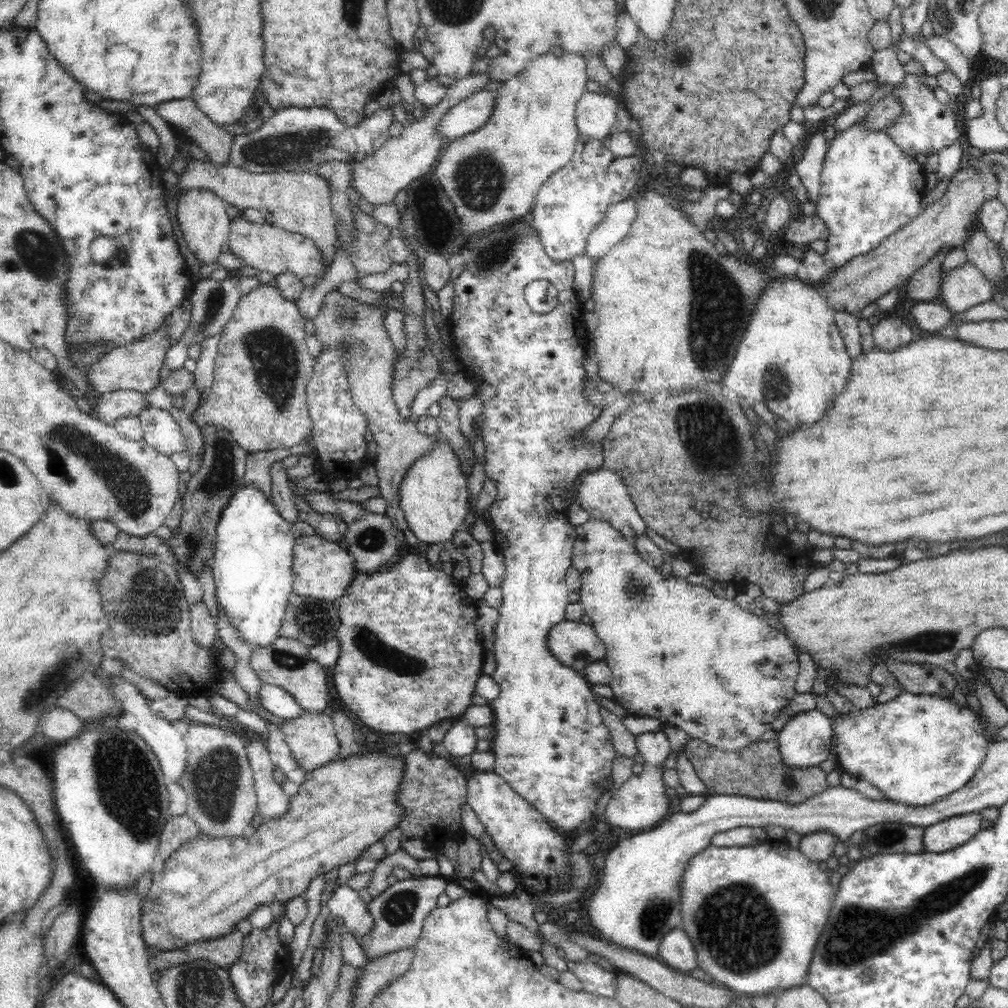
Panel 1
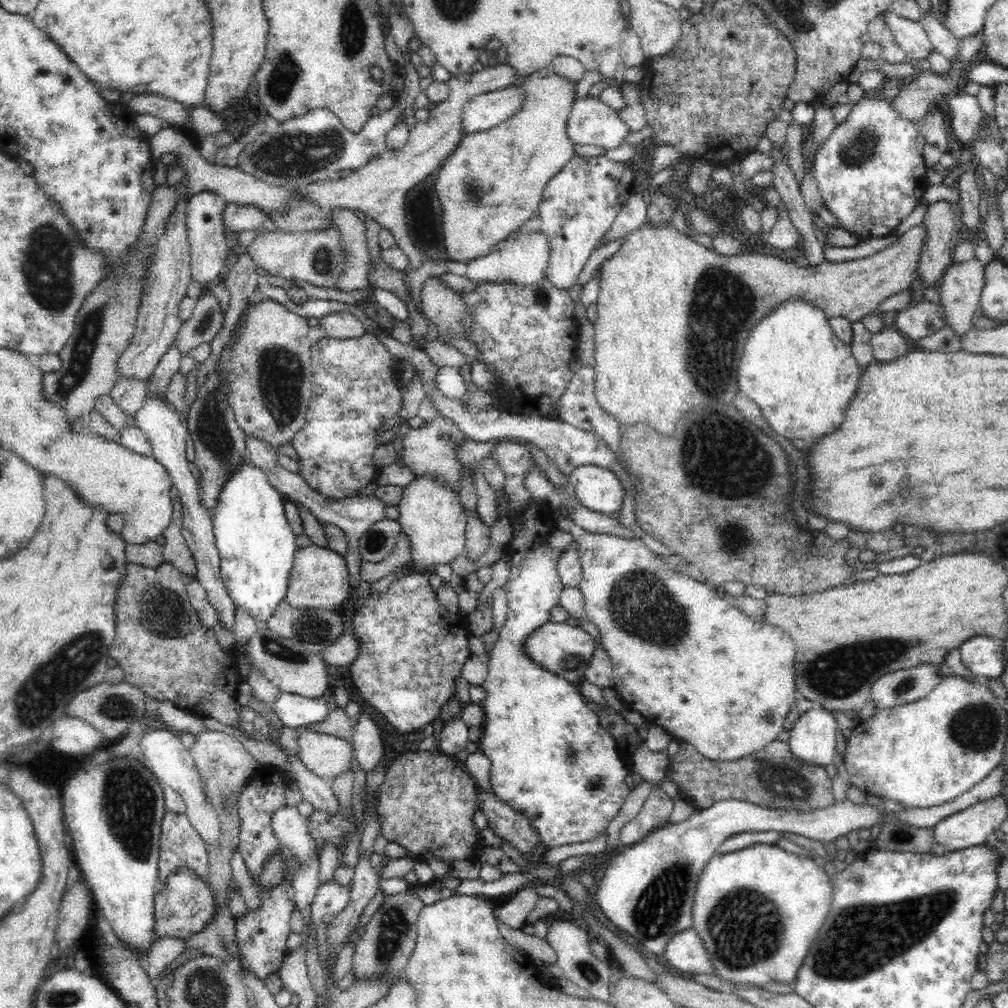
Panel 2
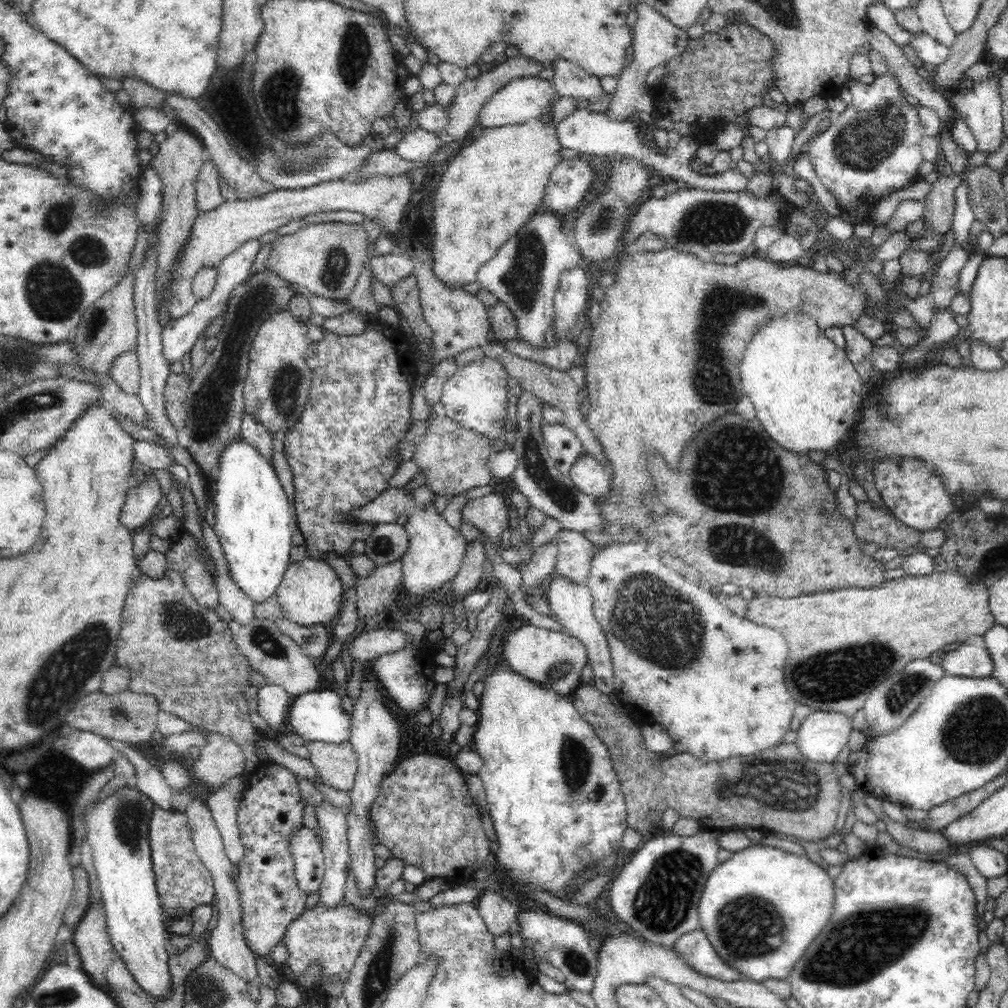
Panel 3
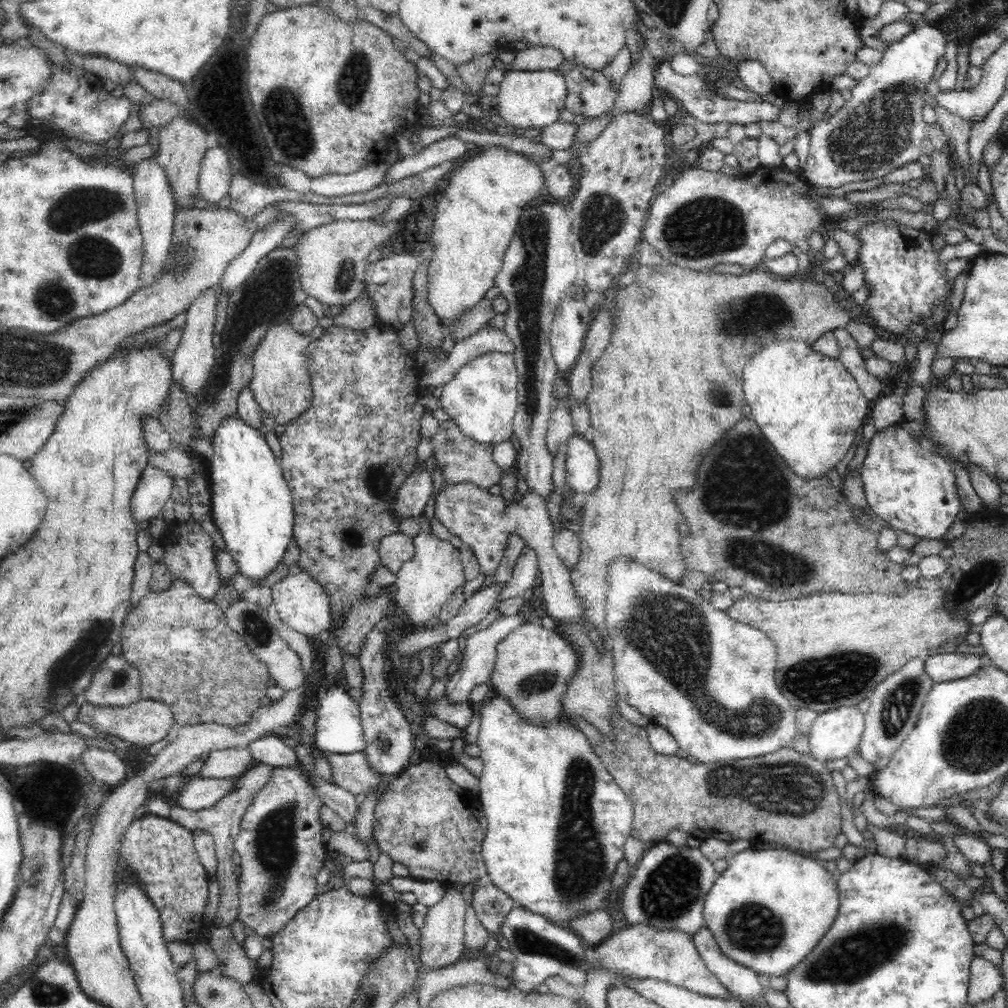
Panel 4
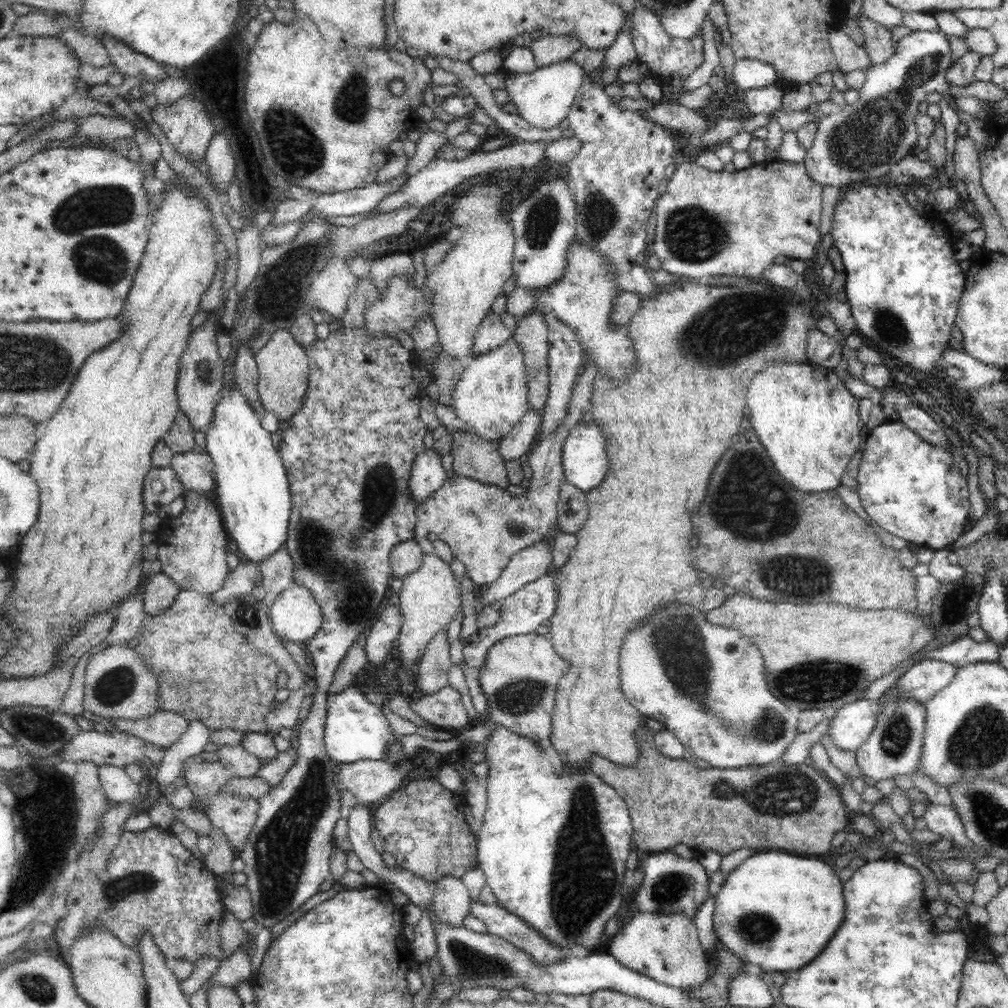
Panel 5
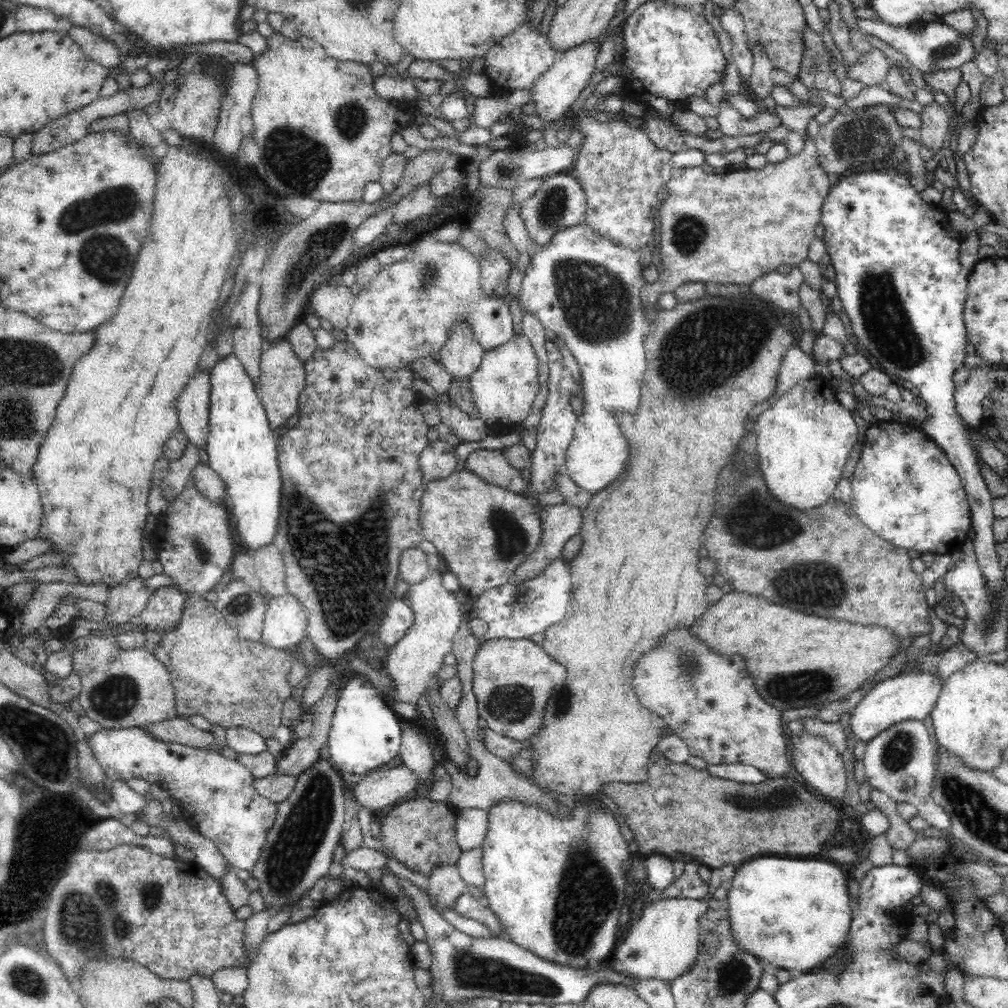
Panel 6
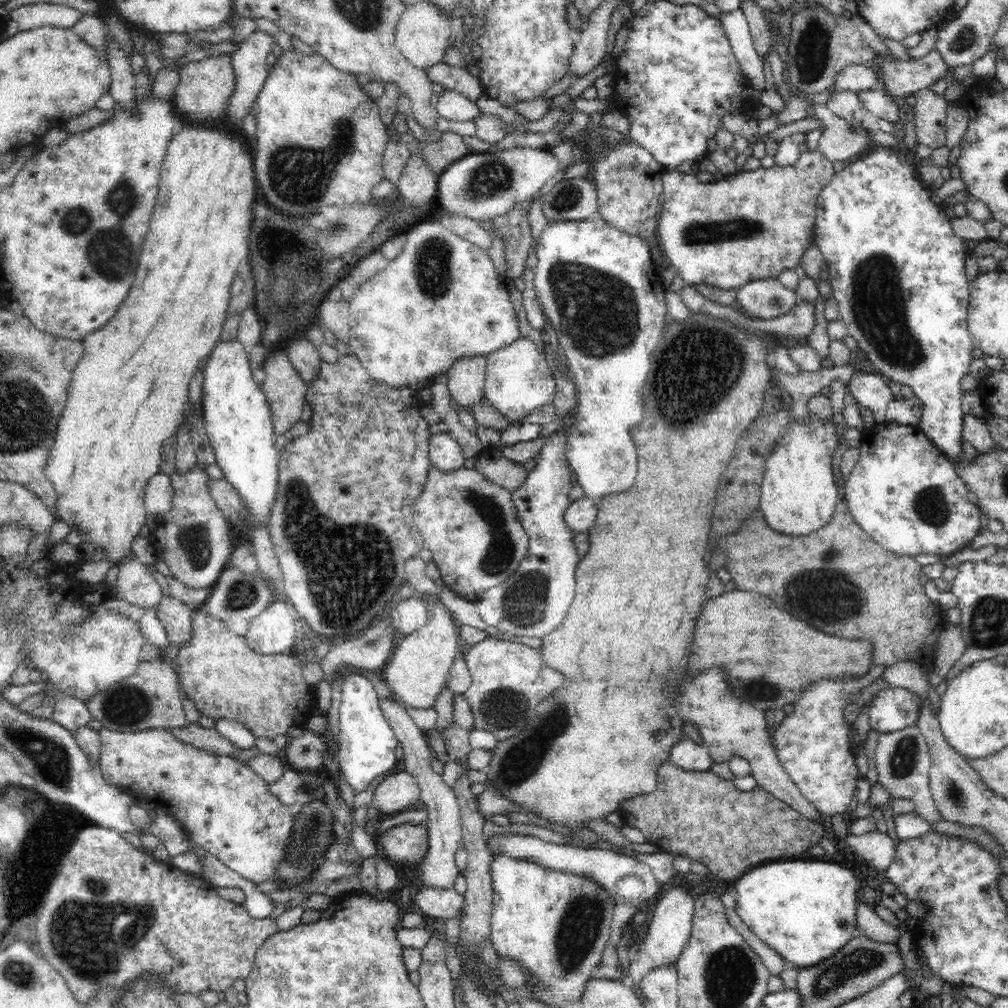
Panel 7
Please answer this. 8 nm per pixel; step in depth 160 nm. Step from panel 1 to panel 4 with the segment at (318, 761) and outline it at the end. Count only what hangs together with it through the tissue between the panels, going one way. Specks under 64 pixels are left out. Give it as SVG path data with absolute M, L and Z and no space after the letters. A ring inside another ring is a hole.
M364 752L349 755L325 754L334 782L354 796L376 791L382 784L382 775L369 763Z

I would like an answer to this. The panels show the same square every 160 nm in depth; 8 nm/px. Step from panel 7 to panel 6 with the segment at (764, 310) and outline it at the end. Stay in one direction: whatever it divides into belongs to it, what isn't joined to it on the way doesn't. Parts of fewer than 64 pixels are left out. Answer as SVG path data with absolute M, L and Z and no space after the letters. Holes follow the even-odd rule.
M796 265L791 268L788 276L782 275L779 271L769 272L746 288L760 301L770 302L778 310L788 312L795 311L800 306L798 290L804 282L799 265Z

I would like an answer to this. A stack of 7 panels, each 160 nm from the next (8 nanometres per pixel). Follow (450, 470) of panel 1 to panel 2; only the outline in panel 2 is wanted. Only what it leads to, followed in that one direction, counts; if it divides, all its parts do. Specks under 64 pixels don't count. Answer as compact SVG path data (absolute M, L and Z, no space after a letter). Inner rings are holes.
M419 476L404 487L400 502L401 532L410 540L411 568L414 573L432 574L436 565L451 564L465 550L467 515L458 503L457 492L436 483L432 477Z

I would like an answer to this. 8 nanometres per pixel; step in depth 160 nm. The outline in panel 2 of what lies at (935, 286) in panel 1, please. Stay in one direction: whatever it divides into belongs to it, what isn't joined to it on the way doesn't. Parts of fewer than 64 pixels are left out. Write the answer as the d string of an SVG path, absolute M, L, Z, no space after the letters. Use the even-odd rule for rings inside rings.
M937 199L928 204L921 224L926 229L926 238L920 250L916 279L920 284L935 284L948 266L954 262L950 252L950 238L956 227L957 211L947 200Z

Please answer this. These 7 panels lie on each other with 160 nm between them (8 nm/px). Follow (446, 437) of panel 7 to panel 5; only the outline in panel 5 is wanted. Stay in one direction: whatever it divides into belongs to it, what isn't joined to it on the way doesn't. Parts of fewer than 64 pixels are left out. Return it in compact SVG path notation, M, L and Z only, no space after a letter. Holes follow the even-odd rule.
M426 449L415 458L408 489L414 501L420 505L431 492L442 488L448 478L442 466L441 455L434 449Z

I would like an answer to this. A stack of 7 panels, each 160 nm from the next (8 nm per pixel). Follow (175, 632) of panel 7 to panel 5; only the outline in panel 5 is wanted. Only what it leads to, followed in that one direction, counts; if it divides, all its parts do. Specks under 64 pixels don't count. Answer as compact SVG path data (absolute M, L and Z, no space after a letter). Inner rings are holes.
M160 572L153 575L143 592L143 609L146 617L155 617L169 610L181 590L170 577Z

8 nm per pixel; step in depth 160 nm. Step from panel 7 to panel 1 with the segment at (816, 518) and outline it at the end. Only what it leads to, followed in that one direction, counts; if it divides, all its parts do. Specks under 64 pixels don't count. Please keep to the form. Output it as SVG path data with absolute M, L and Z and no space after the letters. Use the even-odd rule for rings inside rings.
M802 275L784 276L774 279L763 290L751 318L721 386L730 388L738 398L752 398L766 404L770 412L792 426L818 422L822 414L830 410L836 396L842 394L848 374L852 372L853 359L838 332L834 309L825 296L802 281Z

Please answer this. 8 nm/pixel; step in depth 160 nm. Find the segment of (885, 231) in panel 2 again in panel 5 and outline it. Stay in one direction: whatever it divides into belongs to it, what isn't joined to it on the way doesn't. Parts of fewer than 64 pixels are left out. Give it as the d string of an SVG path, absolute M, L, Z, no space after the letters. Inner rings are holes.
M911 32L897 43L896 52L882 64L865 69L865 83L859 90L859 99L842 110L823 115L817 125L817 133L805 159L806 171L814 182L822 186L841 187L859 180L875 180L878 176L888 175L896 169L900 160L910 155L912 146L916 144L919 132L914 124L914 116L918 111L918 102L925 99L929 92L945 86L946 72L953 64L953 52L949 38L942 32Z

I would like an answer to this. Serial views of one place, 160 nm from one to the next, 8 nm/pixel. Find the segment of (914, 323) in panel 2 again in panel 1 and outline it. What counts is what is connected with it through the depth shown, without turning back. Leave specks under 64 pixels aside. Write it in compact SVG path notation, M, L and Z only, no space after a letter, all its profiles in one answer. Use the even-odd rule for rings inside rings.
M937 299L916 301L909 311L921 332L934 334L951 320L950 311Z

